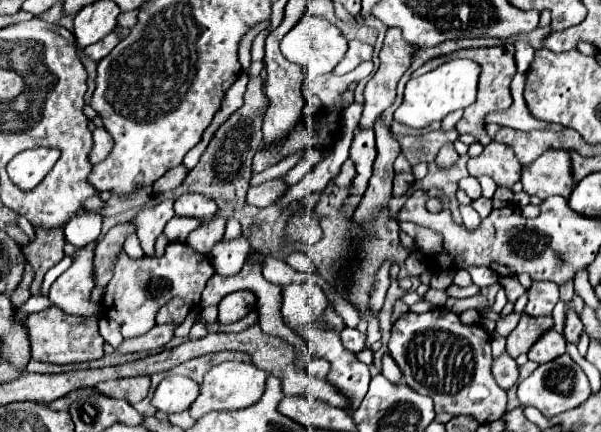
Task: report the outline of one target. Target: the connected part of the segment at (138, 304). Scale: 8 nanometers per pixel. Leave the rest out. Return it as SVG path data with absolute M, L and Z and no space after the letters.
M169 243L165 255L153 259L143 257L133 261L127 257L127 253L121 253L115 265L115 275L107 285L101 313L121 325L121 333L125 339L139 337L155 327L155 313L169 299L181 297L187 303L199 303L201 293L213 273L215 267L211 265L209 257L197 253L187 243Z

